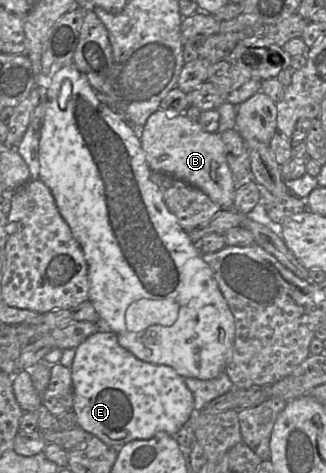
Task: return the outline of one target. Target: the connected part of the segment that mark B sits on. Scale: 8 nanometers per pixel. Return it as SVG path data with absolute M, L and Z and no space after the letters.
M158 109L149 116L140 134L140 142L146 161L151 169L171 175L194 185L205 192L222 208L233 208L235 182L225 155L225 147L217 132L206 132L198 121L190 120L185 114L171 115Z

